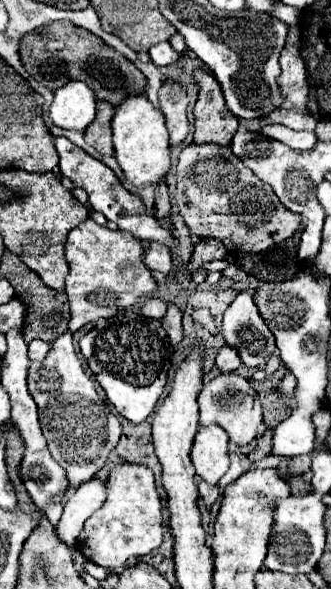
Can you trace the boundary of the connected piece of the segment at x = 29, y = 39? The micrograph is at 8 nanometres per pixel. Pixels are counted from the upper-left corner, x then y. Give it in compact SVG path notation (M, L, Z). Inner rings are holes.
M68 21L44 25L42 29L36 29L34 33L22 37L20 57L24 69L52 91L60 89L68 81L84 81L90 85L90 89L94 89L94 95L98 99L120 105L128 95L142 95L146 87L144 75L134 67L132 61L126 61L122 53L110 49L110 45L106 45L100 37L94 37L86 29L78 29Z

